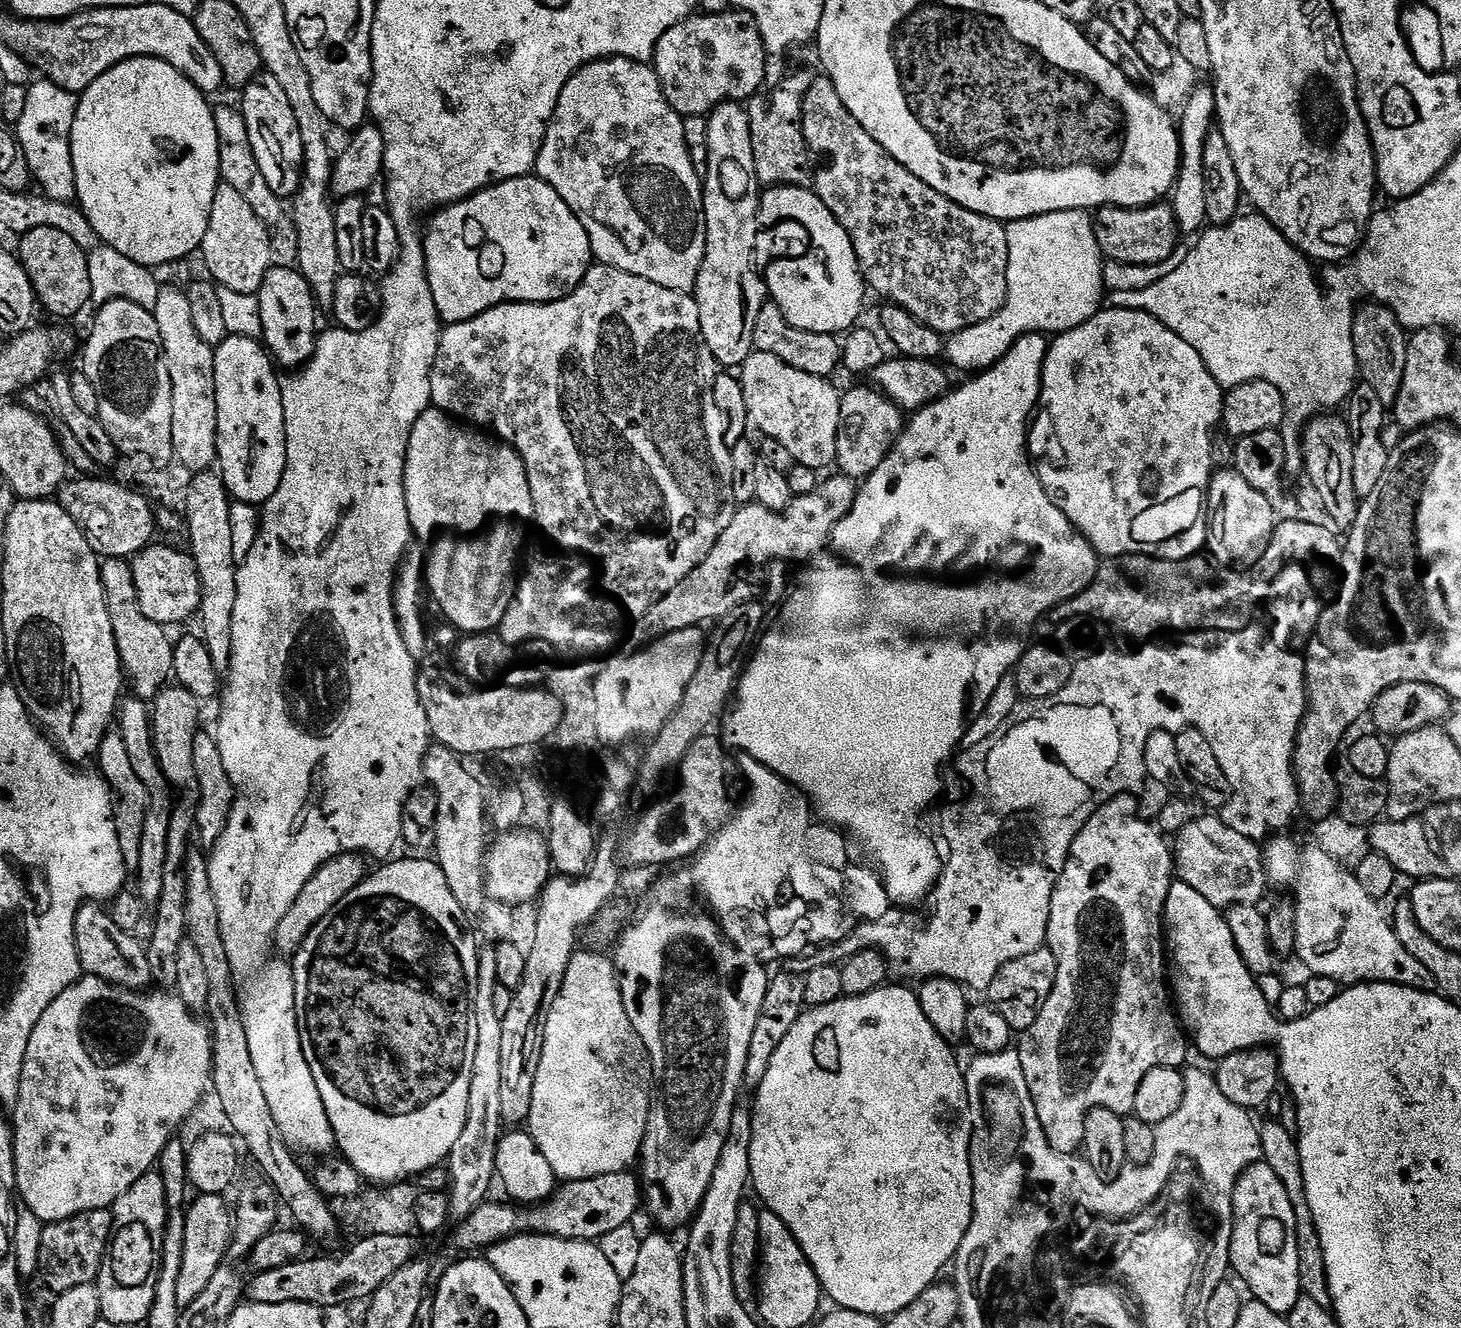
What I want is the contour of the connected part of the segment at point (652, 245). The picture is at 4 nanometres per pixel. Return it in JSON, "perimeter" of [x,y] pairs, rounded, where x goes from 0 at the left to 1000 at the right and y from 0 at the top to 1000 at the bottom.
{"perimeter":[[[420,42],[415,45],[408,45],[406,48],[397,51],[387,62],[385,68],[385,74],[382,74],[382,80],[379,83],[379,89],[374,98],[374,104],[371,107],[371,113],[367,120],[366,132],[373,136],[382,146],[385,146],[385,152],[393,158],[396,167],[401,170],[401,176],[404,179],[406,194],[416,202],[422,202],[428,206],[434,206],[437,209],[442,209],[445,212],[450,212],[450,215],[456,215],[456,218],[464,218],[472,221],[476,219],[478,203],[480,200],[480,194],[483,191],[483,167],[482,166],[482,142],[480,134],[475,128],[475,122],[472,122],[472,116],[468,103],[468,88],[462,84],[449,58],[449,52],[446,47],[437,45],[429,45],[425,42]]]}

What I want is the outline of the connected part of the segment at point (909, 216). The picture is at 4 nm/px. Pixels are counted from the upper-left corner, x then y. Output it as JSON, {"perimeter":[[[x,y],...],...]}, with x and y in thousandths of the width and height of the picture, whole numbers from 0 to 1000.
{"perimeter":[[[566,59],[556,59],[549,77],[549,95],[554,115],[561,117],[564,124],[557,130],[557,144],[565,152],[565,158],[574,164],[576,173],[582,176],[592,215],[609,229],[614,229],[620,236],[628,239],[637,248],[648,255],[653,250],[668,247],[680,239],[689,227],[690,203],[690,172],[684,166],[667,161],[642,146],[631,134],[626,134],[579,83],[574,68]]]}

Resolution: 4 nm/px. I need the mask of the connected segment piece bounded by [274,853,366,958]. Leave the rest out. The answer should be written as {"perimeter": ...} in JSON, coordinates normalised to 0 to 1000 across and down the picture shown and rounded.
{"perimeter":[[[243,642],[230,645],[229,647],[220,651],[215,658],[215,661],[209,664],[209,667],[207,667],[207,673],[201,676],[201,682],[198,682],[198,685],[196,685],[196,691],[190,694],[188,714],[192,721],[197,721],[203,718],[205,715],[205,710],[212,703],[212,700],[215,700],[215,697],[218,697],[218,694],[220,694],[220,691],[223,691],[223,688],[226,688],[226,685],[229,685],[229,682],[234,679],[237,673],[240,673],[240,670],[246,667],[251,659],[249,650],[250,647]]]}

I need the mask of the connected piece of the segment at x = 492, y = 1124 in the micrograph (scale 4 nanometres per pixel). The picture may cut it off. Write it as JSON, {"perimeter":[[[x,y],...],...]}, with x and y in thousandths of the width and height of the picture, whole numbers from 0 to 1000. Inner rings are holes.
{"perimeter":[[[339,713],[329,714],[327,724],[327,742],[323,754],[324,770],[327,776],[327,785],[324,788],[324,806],[322,806],[322,830],[319,833],[319,848],[311,866],[305,874],[308,894],[306,895],[309,919],[314,920],[322,917],[327,908],[334,903],[334,897],[340,891],[339,873],[341,860],[346,852],[343,835],[343,782],[344,768],[341,758],[341,730]]]}

